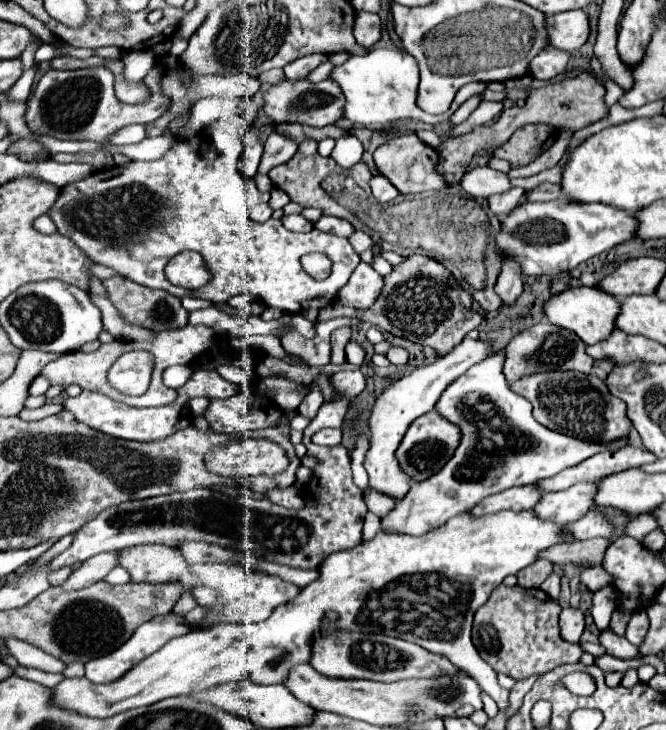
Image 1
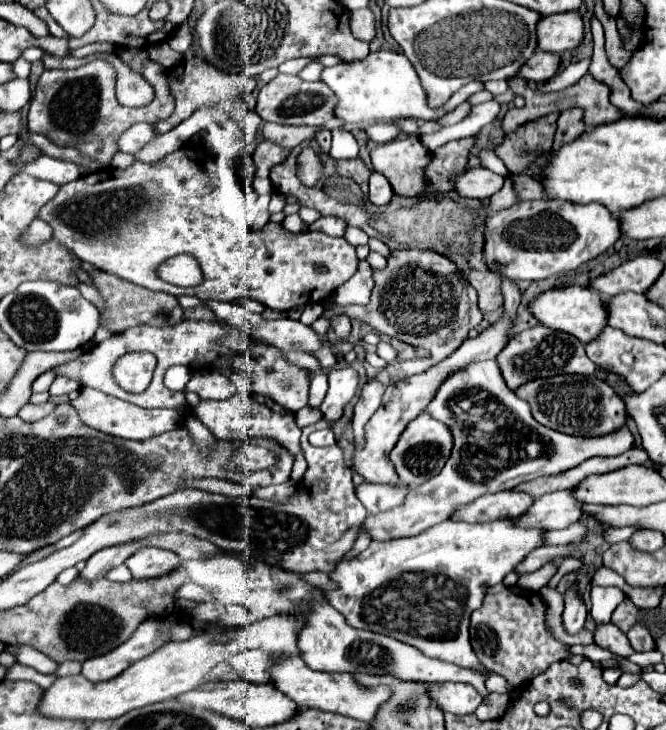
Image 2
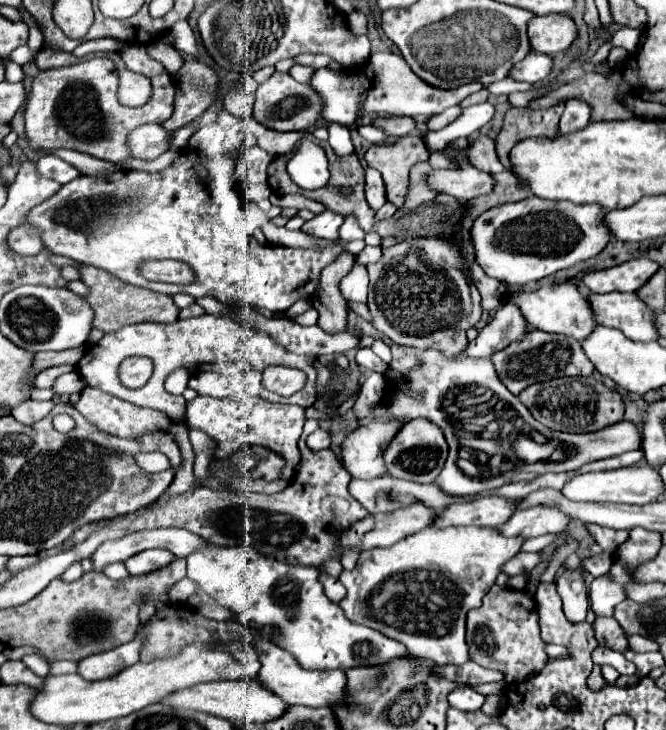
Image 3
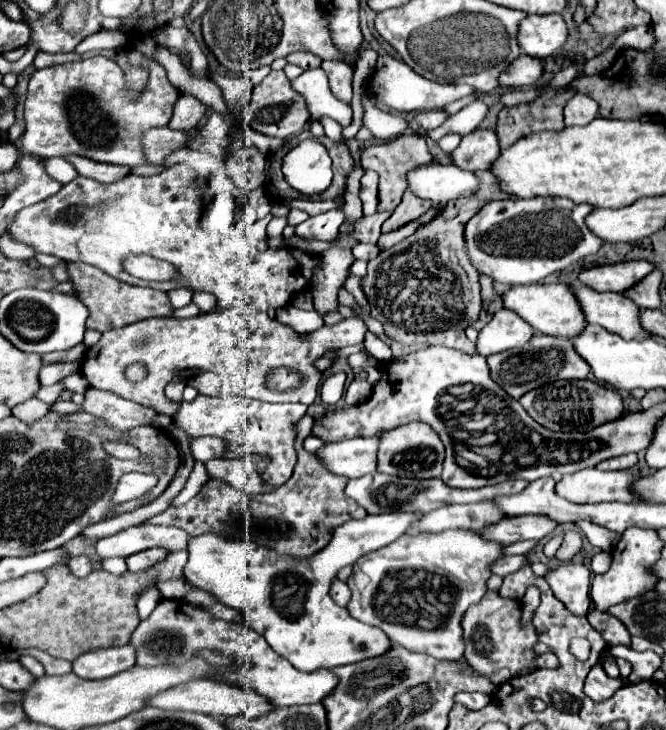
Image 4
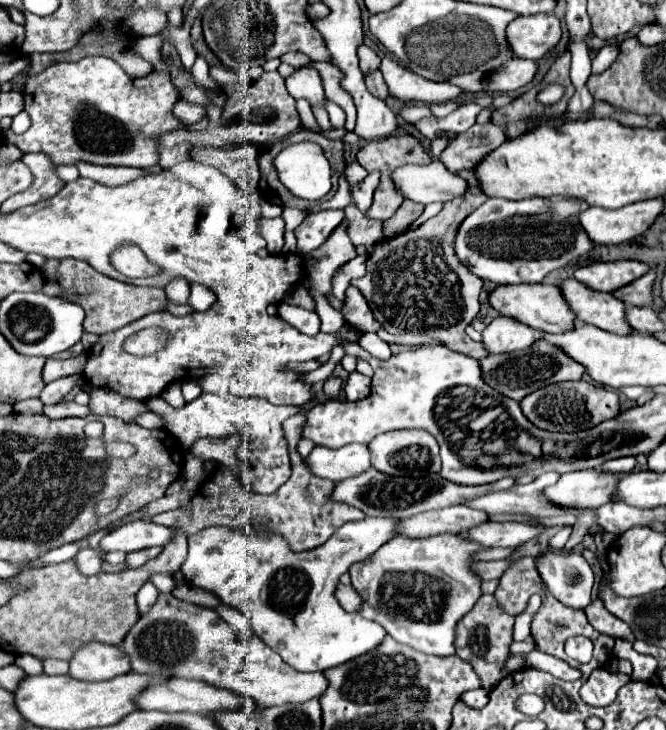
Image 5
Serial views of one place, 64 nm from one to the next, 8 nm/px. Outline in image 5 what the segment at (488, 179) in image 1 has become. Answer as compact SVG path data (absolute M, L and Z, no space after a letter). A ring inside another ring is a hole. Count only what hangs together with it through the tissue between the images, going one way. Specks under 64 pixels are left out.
M434 160L426 166L402 166L392 176L394 184L400 188L404 198L410 198L420 204L448 202L458 196L464 196L468 182L450 172L440 160Z

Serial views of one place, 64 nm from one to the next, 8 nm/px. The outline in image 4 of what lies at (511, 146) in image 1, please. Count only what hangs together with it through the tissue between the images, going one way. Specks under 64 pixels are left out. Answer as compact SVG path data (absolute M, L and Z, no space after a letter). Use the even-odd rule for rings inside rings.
M560 88L556 92L548 90L530 104L504 108L498 114L498 128L496 128L500 148L508 148L528 134L544 130L562 130L564 128L562 110L570 100L570 96L574 96L574 92L568 92L566 88Z

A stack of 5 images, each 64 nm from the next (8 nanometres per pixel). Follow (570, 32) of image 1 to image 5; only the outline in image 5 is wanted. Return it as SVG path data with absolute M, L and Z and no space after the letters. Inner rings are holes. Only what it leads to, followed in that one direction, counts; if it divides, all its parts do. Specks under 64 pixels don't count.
M554 14L518 16L508 26L506 34L514 56L540 60L560 42L562 24Z

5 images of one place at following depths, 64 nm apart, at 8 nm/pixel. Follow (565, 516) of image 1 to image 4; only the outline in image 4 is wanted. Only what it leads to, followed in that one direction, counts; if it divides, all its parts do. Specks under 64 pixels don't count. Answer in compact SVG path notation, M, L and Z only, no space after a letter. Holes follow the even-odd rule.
M526 514L526 516L510 516L500 520L500 524L488 526L480 530L482 536L490 540L500 540L502 544L514 544L520 540L542 540L558 528L558 520L552 520L542 514Z

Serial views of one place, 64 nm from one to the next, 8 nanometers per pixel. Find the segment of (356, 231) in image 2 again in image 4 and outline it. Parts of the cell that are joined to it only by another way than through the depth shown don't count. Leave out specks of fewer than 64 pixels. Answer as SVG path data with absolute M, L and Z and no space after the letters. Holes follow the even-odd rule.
M360 166L349 174L347 178L347 189L344 196L345 203L343 211L345 213L344 224L352 224L354 220L362 218L362 202L359 198L360 180L364 175L364 170Z

